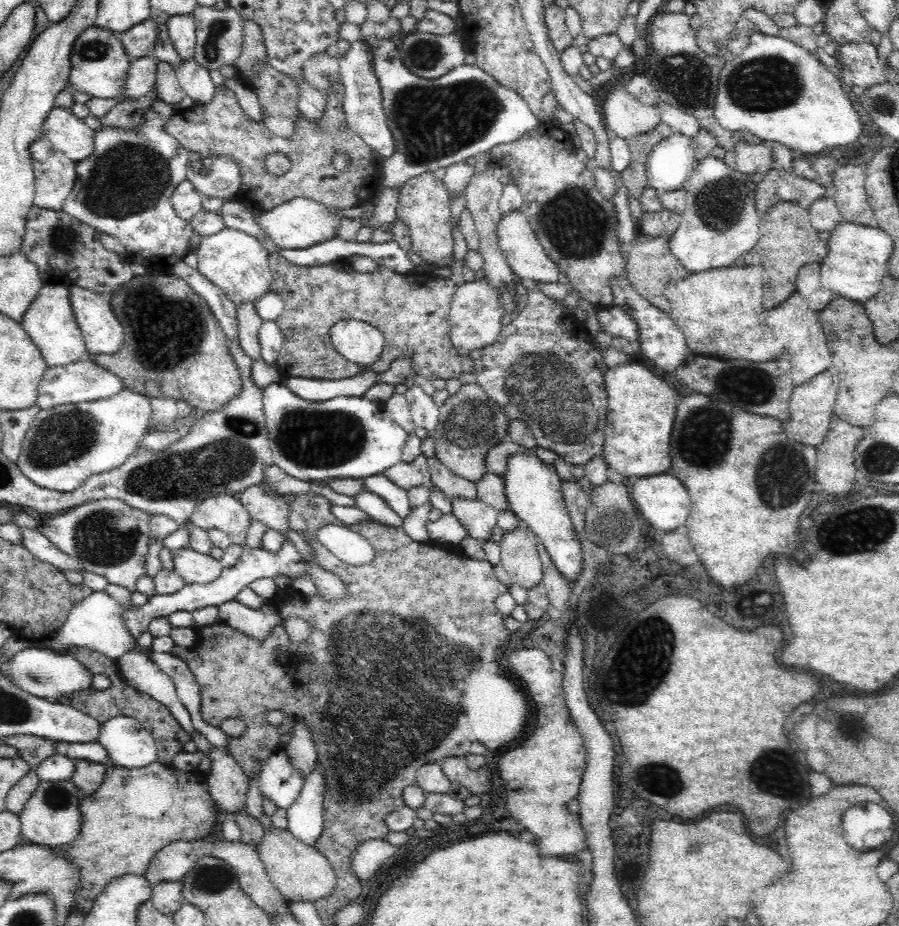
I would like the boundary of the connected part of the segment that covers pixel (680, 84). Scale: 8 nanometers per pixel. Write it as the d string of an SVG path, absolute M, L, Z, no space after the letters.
M658 12L648 22L648 76L652 86L660 94L660 102L670 104L695 116L701 128L705 128L716 140L717 146L726 150L723 161L734 169L735 145L743 138L744 130L726 130L715 118L714 107L719 76L728 57L707 55L696 44L696 33L690 27L686 13Z

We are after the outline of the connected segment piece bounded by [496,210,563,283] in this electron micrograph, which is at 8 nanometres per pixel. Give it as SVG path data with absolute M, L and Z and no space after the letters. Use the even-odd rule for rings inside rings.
M510 210L506 214L500 214L500 222L496 224L496 243L517 278L551 283L563 280L556 263L544 252L522 211Z

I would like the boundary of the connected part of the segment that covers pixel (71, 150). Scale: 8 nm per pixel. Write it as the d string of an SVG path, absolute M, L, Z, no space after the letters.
M54 106L48 113L42 129L43 137L52 143L53 148L62 151L75 163L92 154L95 132L85 123L84 119L76 116L71 108L62 108L61 106L56 108Z

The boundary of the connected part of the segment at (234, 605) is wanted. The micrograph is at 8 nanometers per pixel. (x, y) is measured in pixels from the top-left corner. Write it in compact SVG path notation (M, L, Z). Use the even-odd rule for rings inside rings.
M237 600L224 602L219 606L219 622L234 631L240 631L260 643L268 638L272 629L281 624L281 617L278 610L269 602L263 605L260 610L252 610Z

